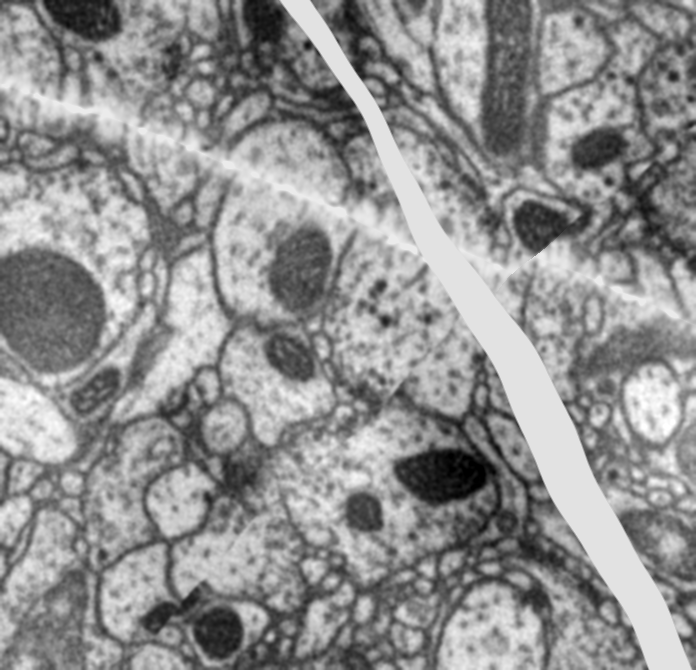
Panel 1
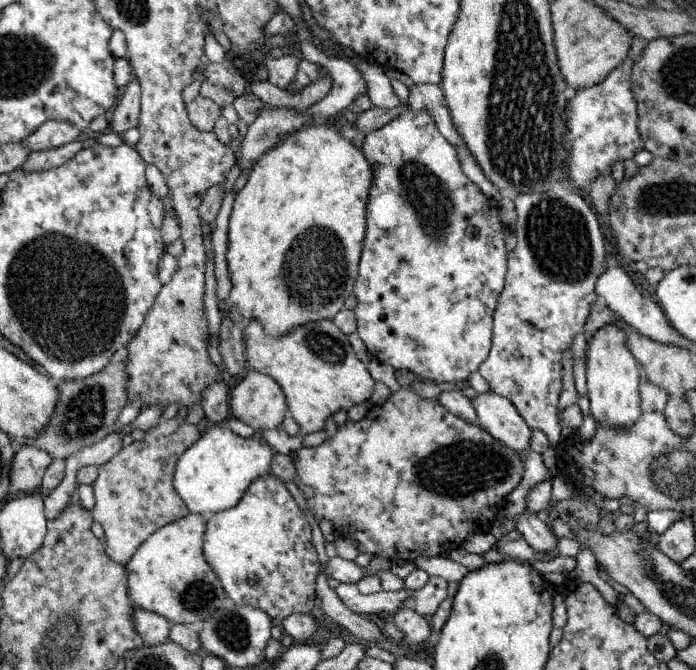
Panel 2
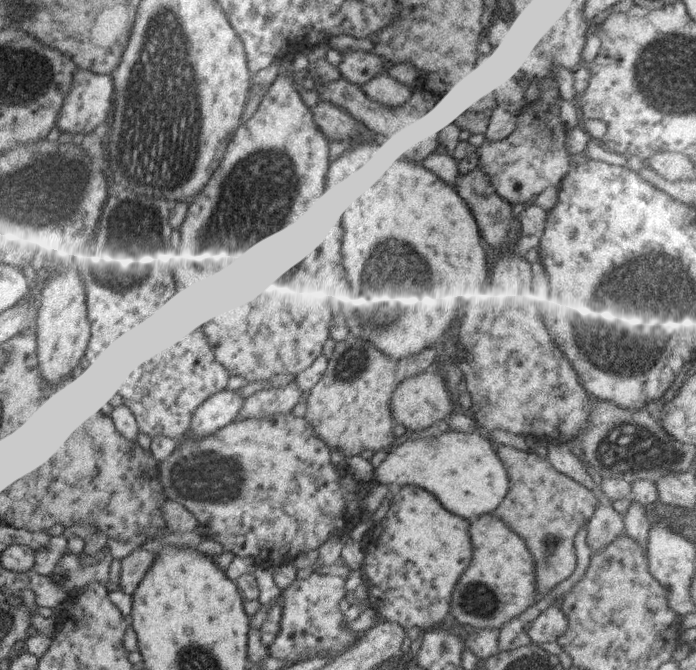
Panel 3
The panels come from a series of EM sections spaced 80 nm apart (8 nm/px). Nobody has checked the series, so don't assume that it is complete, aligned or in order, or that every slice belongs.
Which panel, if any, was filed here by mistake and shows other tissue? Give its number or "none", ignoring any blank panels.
none

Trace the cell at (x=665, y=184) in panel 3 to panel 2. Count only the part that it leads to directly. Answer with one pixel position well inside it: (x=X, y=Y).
(x=38, y=162)

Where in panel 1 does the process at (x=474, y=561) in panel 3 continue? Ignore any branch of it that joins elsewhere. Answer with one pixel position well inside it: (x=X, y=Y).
(x=136, y=604)

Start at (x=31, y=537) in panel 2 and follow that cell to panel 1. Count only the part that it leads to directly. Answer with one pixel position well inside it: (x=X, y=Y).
(x=5, y=524)

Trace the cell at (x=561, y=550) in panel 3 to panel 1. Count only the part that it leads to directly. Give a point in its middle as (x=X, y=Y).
(x=114, y=504)

